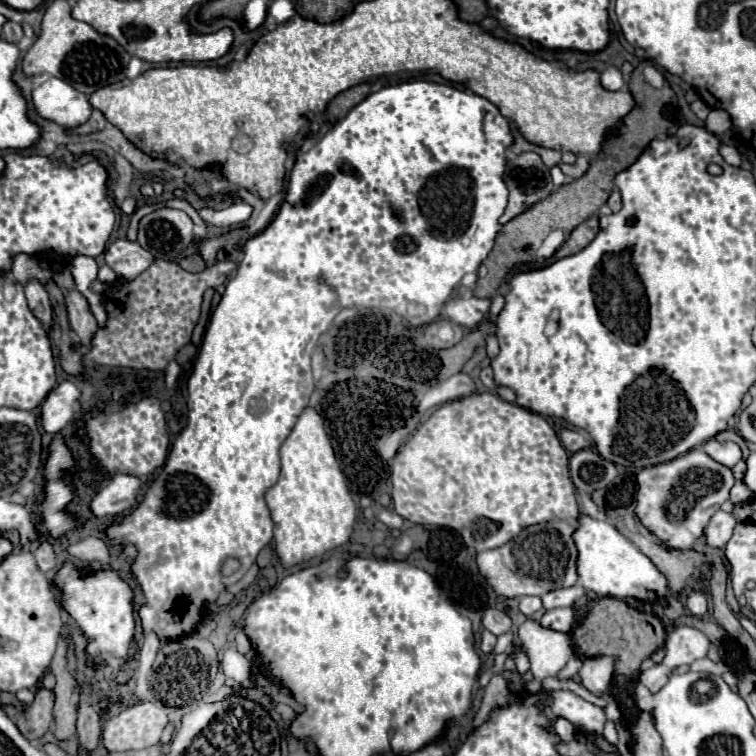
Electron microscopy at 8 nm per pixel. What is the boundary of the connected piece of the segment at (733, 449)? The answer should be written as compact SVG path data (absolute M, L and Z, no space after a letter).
M711 438L711 440L703 446L703 450L705 450L713 460L717 460L719 464L725 464L725 466L729 466L729 468L733 468L733 466L743 458L743 452L741 452L739 444L735 444L735 442L717 442L715 438Z

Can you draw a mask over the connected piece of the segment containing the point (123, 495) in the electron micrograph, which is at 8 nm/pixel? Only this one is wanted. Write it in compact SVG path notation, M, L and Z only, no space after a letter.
M115 474L113 480L91 500L95 516L117 516L137 506L141 480L135 474Z

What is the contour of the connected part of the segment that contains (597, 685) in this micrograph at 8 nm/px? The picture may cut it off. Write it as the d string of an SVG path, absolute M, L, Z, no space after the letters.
M591 658L579 668L581 684L595 696L601 696L609 688L609 676L613 672L613 658Z

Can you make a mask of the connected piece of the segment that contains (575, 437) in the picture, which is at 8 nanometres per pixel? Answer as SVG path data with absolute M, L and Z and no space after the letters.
M563 428L563 430L561 430L561 442L563 442L563 446L565 446L571 454L595 446L585 434L579 434L579 432L569 430L569 428Z

